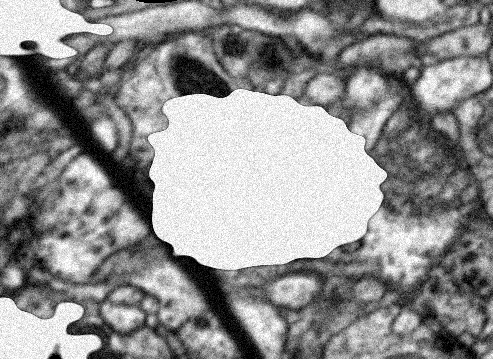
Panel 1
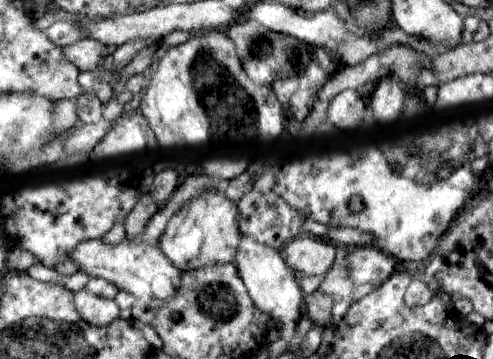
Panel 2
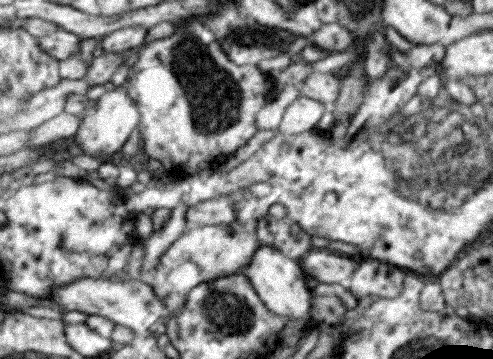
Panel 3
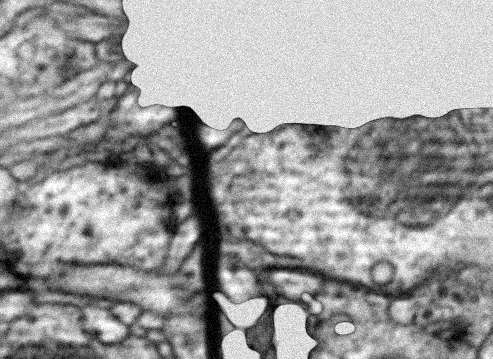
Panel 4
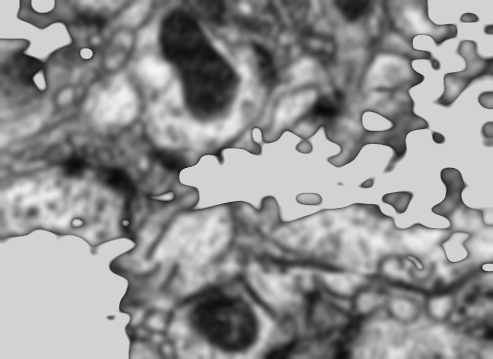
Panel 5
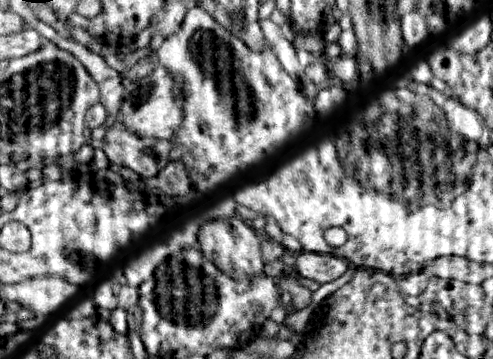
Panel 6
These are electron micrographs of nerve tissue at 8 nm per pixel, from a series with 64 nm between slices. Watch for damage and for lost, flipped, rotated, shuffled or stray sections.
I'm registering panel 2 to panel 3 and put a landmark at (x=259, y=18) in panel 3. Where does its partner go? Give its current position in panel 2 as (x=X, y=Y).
(x=273, y=23)

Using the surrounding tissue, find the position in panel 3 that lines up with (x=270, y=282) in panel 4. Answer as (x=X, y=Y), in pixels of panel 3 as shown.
(x=308, y=265)

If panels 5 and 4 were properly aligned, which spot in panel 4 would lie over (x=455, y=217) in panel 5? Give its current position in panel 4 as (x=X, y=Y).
(x=449, y=221)

